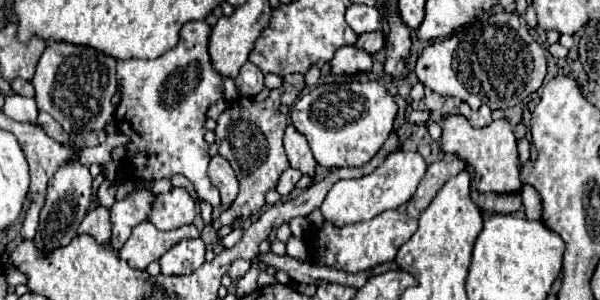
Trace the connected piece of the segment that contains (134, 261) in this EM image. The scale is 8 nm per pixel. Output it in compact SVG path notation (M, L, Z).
M141 222L133 228L133 234L119 250L119 256L127 260L133 268L145 270L149 262L159 260L173 244L183 238L197 238L199 230L193 224L179 226L175 230L157 230L151 222Z

